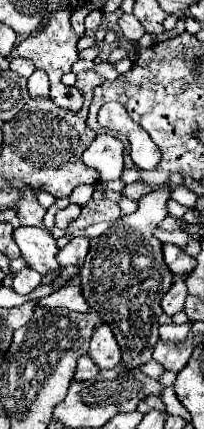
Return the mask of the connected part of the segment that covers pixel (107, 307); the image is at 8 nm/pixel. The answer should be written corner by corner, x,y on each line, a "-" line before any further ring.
170,187
156,189
138,201
138,211
122,215
116,227
90,241
90,251
84,261
82,291
92,309
112,325
112,333
122,349
120,365
124,369
138,369
152,359
154,345
158,343
158,317
162,315
160,301
170,289
174,275
162,261
162,243
154,237
154,229
168,215
166,201

